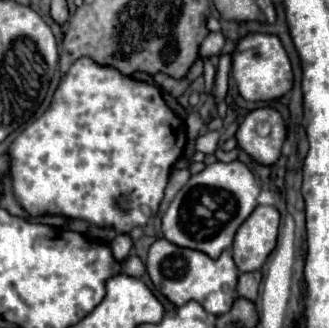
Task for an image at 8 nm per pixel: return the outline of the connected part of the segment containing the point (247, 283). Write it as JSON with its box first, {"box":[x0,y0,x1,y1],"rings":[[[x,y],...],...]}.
{"box":[238,271,262,301],"rings":[[[260,271],[242,273],[238,277],[238,295],[240,297],[246,297],[250,301],[256,301],[258,289],[260,289],[260,281],[262,281],[262,273]]]}

